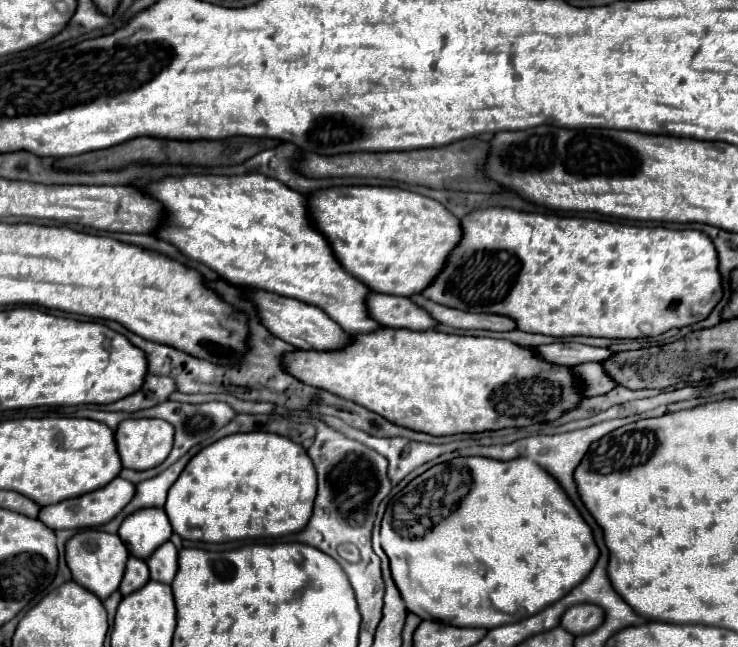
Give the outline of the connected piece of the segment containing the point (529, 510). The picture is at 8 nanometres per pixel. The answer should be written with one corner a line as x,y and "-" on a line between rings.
456,457
448,463
440,463
412,479
400,493
396,493
384,513
382,529
380,529
382,549
390,559
392,579
408,607
408,611
416,613
420,619
434,619
442,623
452,623
456,627
500,627
508,623
518,623
520,619
526,619
528,615
536,615
542,609
550,607
552,603
560,601
564,595
568,595
578,583
582,583
592,567
596,565
596,559
600,557
600,549
594,541
590,525
582,519
580,511
574,507
574,503
568,499
566,491
560,487
560,483
548,475
536,461
528,457
516,457
510,461
498,461
488,457

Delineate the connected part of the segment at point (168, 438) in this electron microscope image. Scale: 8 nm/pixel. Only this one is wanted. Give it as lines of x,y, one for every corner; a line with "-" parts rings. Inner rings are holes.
124,419
116,429
122,467
144,471
160,465
172,449
172,425
162,419

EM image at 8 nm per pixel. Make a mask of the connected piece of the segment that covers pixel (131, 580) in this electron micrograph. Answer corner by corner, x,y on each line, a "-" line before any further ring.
130,557
126,563
126,571
124,571
124,579
120,583
120,593
126,597
132,591
140,589
144,583
148,583
148,565
144,559
138,557

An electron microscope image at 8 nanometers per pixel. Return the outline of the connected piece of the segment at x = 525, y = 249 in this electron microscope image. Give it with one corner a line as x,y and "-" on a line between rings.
486,207
462,217
462,239
422,295
434,303
468,313
506,315
526,333
634,339
662,335
672,327
686,327
706,319
722,299
722,283
714,243
696,229
638,227
586,217
560,217
556,213
544,215
510,207

